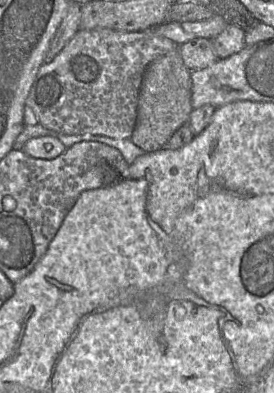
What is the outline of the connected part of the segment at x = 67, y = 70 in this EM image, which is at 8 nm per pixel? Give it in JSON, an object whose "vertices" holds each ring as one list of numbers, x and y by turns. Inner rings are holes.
{"vertices":[[80,29,51,61,40,67,26,105,33,110,38,123,59,133,131,138,146,67,177,47,174,41,154,33,153,29,137,32]]}

